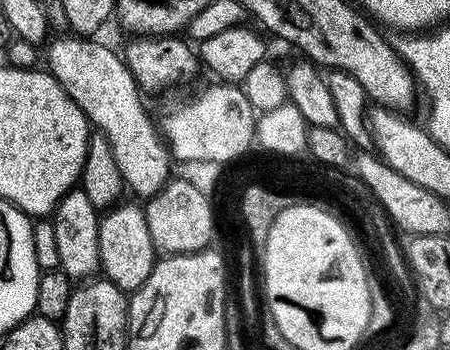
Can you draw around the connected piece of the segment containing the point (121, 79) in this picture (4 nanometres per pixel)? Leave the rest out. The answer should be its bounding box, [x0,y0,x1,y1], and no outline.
[45,37,172,196]

